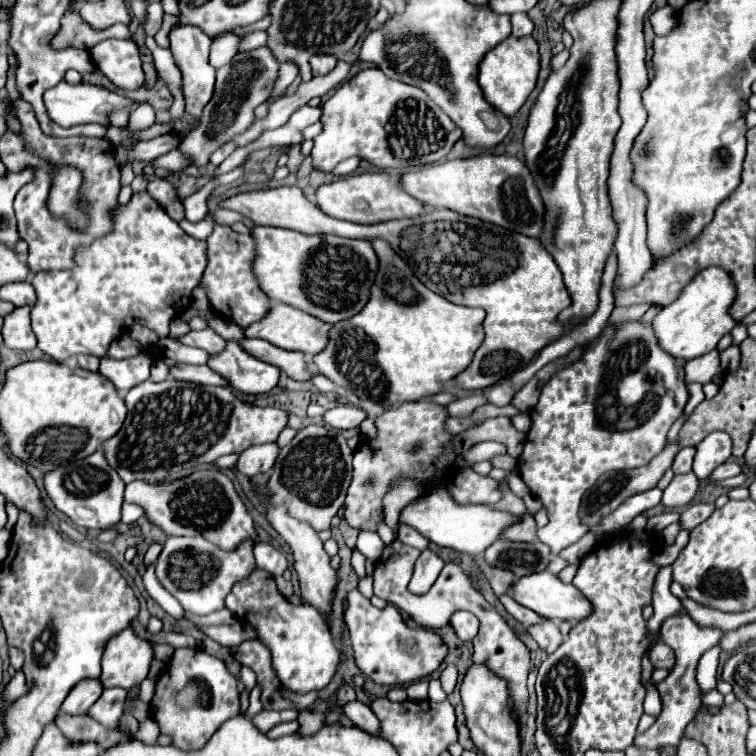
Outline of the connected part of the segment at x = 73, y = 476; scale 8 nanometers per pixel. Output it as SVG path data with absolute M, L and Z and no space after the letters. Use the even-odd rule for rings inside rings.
M96 450L92 456L70 462L66 466L48 472L44 478L44 488L54 502L54 506L64 512L76 526L92 528L92 530L108 530L118 526L120 522L120 508L124 500L124 482L112 470L104 458L102 450Z

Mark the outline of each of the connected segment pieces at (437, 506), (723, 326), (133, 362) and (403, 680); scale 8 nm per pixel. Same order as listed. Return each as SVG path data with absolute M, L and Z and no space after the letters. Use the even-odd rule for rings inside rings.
M438 488L436 492L418 496L414 502L410 502L400 512L400 522L406 522L408 526L412 526L414 530L424 534L430 542L434 542L438 546L446 546L446 548L452 548L458 552L466 552L470 556L478 556L500 536L500 532L504 528L518 522L518 518L514 518L506 512L492 510L490 506L476 506L476 504L460 506L452 500L452 496L446 488Z
M706 268L682 290L680 298L670 306L664 306L652 322L652 330L664 352L674 358L698 358L716 348L722 336L734 328L734 320L728 318L728 308L736 296L734 282L720 268Z
M144 350L138 356L126 360L114 360L110 356L104 356L100 358L100 374L106 376L124 398L130 388L150 378L148 368L152 366L152 356L156 358L156 354L156 350Z
M352 590L348 594L346 626L350 632L356 666L360 668L362 674L366 674L370 680L374 680L380 686L412 684L420 678L426 678L434 670L438 670L448 656L446 642L434 630L422 626L410 628L392 604L378 610L370 604L370 600L360 596L358 590ZM432 642L434 646L430 646Z

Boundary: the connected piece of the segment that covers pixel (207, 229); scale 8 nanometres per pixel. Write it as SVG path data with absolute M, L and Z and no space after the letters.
M208 216L202 220L202 222L198 222L198 224L190 224L188 220L182 220L180 222L180 228L188 234L188 236L192 236L192 238L196 238L196 240L206 240L206 236L212 232L212 228L214 228L214 224L212 224L212 220L208 220Z

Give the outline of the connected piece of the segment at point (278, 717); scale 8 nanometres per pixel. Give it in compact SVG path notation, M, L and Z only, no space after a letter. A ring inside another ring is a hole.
M262 710L260 714L256 714L252 718L252 724L260 732L268 732L276 724L288 722L288 720L296 720L296 714L298 714L296 710L286 710L286 712L266 712L266 710Z

